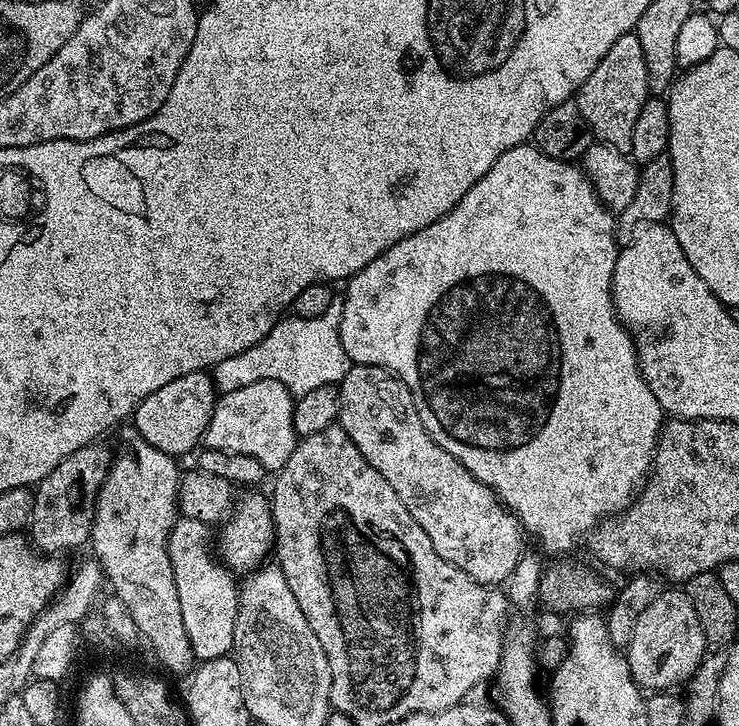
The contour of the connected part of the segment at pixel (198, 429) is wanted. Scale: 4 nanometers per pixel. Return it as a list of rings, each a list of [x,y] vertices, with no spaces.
[[[207,371],[183,375],[142,400],[132,415],[133,429],[148,445],[182,458],[182,455],[201,443],[217,399],[215,384]]]

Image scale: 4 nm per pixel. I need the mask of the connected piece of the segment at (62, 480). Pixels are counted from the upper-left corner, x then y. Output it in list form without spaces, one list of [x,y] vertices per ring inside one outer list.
[[[93,442],[85,448],[74,450],[46,478],[34,488],[34,510],[30,525],[30,543],[41,554],[64,554],[89,543],[92,539],[92,523],[96,496],[108,473],[113,453],[103,448],[103,443]]]

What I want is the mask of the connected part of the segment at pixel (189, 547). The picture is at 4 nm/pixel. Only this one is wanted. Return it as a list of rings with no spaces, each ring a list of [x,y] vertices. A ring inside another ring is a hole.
[[[181,515],[168,535],[168,554],[170,562],[174,566],[174,582],[178,594],[181,598],[186,598],[186,623],[193,657],[197,661],[202,661],[229,655],[232,652],[232,643],[234,642],[234,622],[238,614],[240,593],[237,577],[224,567],[214,551],[213,529],[207,523],[198,521],[197,518]]]

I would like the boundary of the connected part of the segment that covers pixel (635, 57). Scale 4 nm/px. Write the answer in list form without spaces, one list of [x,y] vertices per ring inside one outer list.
[[[635,31],[622,34],[622,38],[618,38],[618,42],[610,46],[610,50],[606,50],[598,66],[594,66],[594,74],[590,74],[590,78],[586,78],[586,82],[582,82],[582,86],[574,94],[578,110],[584,121],[588,123],[588,130],[593,137],[599,143],[608,144],[625,154],[630,153],[630,138],[634,134],[634,121],[638,119],[642,106],[649,98],[646,58],[642,58],[642,42],[638,42]]]

